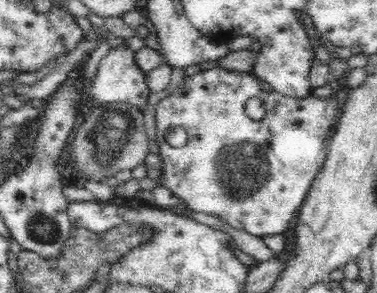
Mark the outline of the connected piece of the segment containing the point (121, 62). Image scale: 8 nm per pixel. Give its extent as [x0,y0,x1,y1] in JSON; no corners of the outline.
[90,48,150,111]

